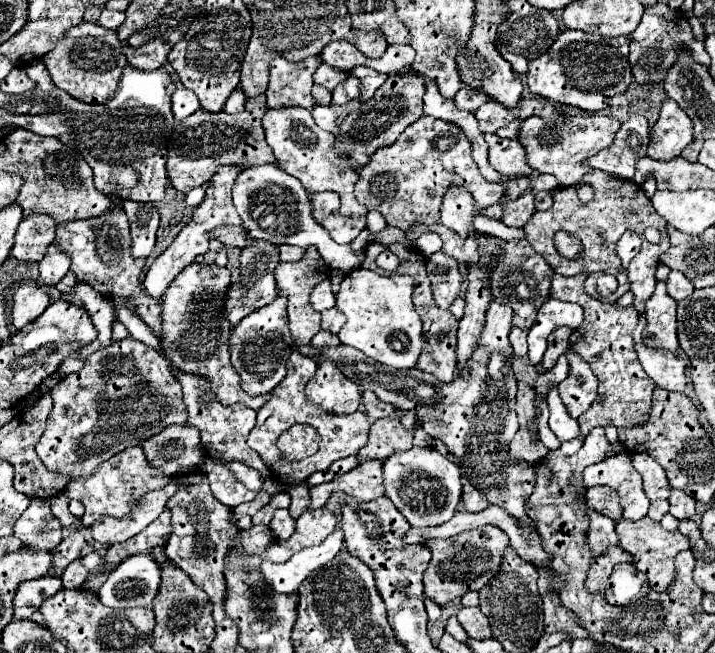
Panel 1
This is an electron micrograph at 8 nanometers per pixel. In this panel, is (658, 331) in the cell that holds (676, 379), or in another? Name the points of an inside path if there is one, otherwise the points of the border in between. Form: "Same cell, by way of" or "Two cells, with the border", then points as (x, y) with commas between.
Two cells, with the border (645, 314), (648, 326), (646, 326), (644, 342), (654, 348), (663, 348), (676, 354), (680, 352)

